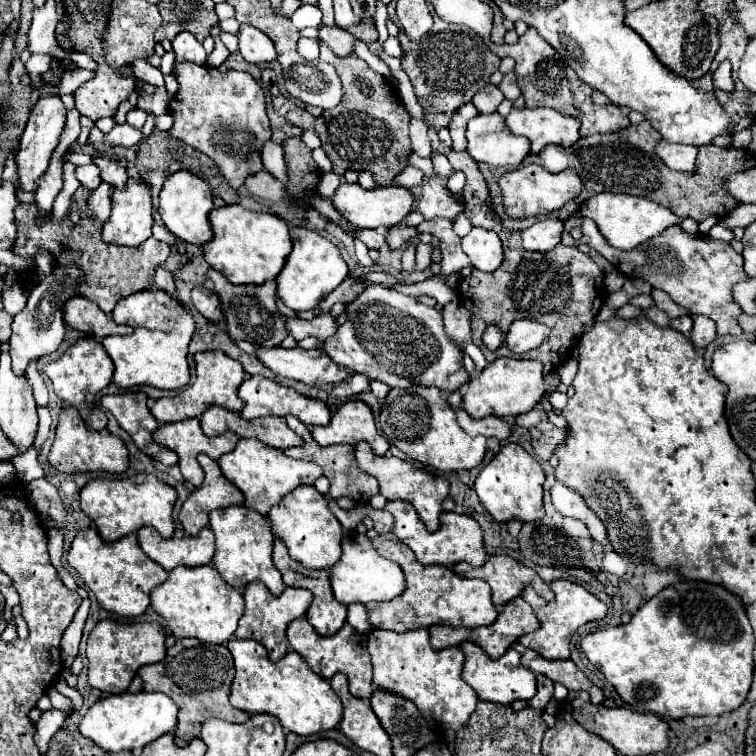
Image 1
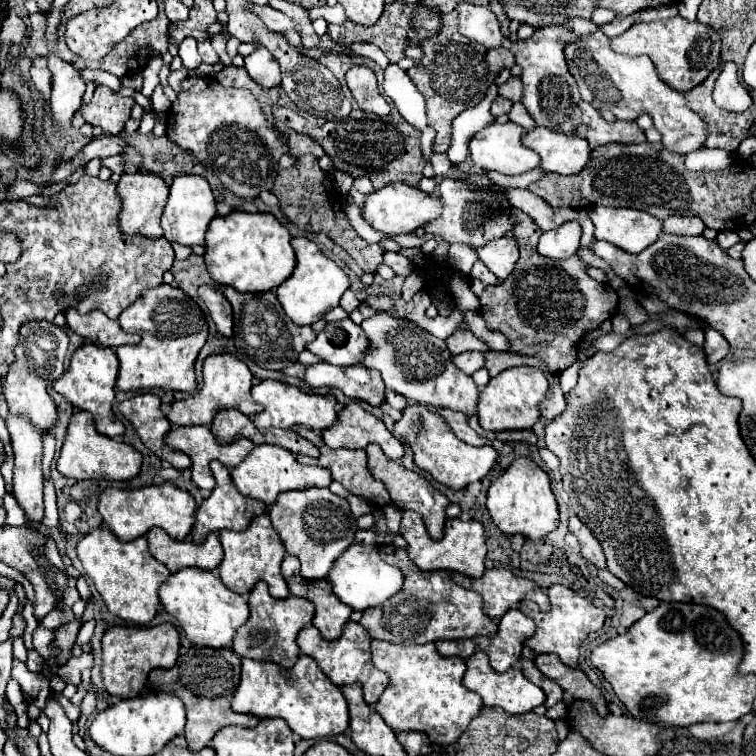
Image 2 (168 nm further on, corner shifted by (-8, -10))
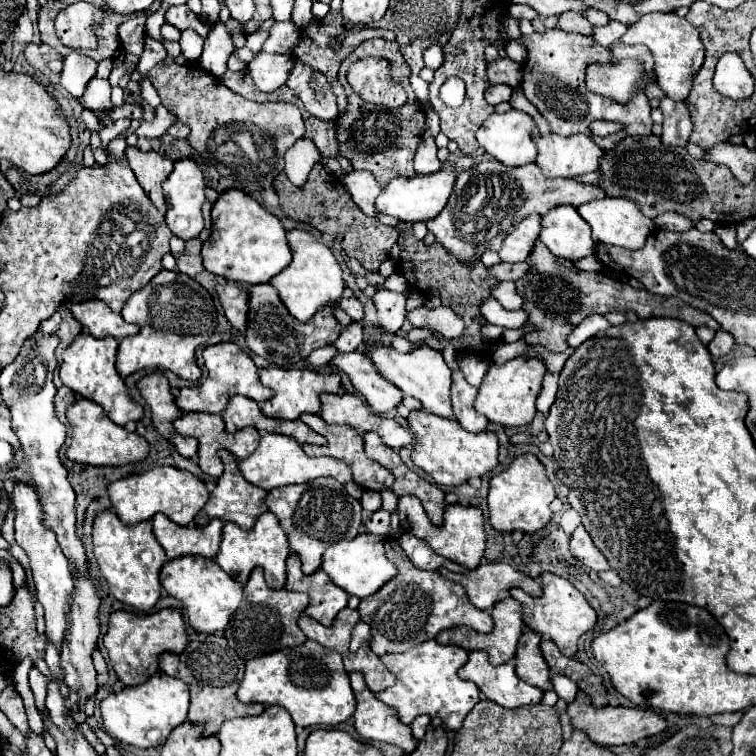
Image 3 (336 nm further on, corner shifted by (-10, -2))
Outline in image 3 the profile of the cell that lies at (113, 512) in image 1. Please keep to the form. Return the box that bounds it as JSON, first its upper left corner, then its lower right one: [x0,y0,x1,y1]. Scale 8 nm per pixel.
[107,466,209,526]

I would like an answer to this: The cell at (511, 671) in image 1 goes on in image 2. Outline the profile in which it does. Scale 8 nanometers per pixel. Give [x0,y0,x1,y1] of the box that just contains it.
[463,652,545,714]

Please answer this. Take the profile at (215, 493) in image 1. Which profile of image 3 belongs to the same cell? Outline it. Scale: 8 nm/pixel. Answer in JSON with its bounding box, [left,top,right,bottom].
[193,450,267,530]

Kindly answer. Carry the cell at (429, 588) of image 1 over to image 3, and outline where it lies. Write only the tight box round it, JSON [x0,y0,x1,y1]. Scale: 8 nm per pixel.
[359,538,493,656]

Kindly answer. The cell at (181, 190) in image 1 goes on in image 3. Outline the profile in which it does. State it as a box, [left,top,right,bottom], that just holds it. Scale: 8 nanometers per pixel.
[163,160,207,240]

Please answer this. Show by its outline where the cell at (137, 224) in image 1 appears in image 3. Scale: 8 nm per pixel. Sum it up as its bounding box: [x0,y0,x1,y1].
[125,148,173,214]

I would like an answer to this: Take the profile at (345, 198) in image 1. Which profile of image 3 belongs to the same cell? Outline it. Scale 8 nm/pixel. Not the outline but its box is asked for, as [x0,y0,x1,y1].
[375,168,455,222]

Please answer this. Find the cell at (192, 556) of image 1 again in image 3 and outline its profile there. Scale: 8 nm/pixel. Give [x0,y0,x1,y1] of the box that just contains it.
[153,514,221,560]

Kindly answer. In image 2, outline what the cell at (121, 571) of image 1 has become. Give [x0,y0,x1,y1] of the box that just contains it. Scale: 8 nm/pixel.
[77,528,171,624]

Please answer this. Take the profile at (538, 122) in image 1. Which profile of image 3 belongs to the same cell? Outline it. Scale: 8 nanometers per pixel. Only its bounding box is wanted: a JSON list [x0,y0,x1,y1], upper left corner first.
[533,132,603,178]

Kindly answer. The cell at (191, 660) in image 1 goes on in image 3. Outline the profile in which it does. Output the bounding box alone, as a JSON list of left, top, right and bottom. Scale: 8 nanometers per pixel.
[159,634,265,736]

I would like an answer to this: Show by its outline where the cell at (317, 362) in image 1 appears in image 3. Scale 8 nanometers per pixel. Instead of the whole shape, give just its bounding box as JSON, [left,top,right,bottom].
[331,352,403,412]

